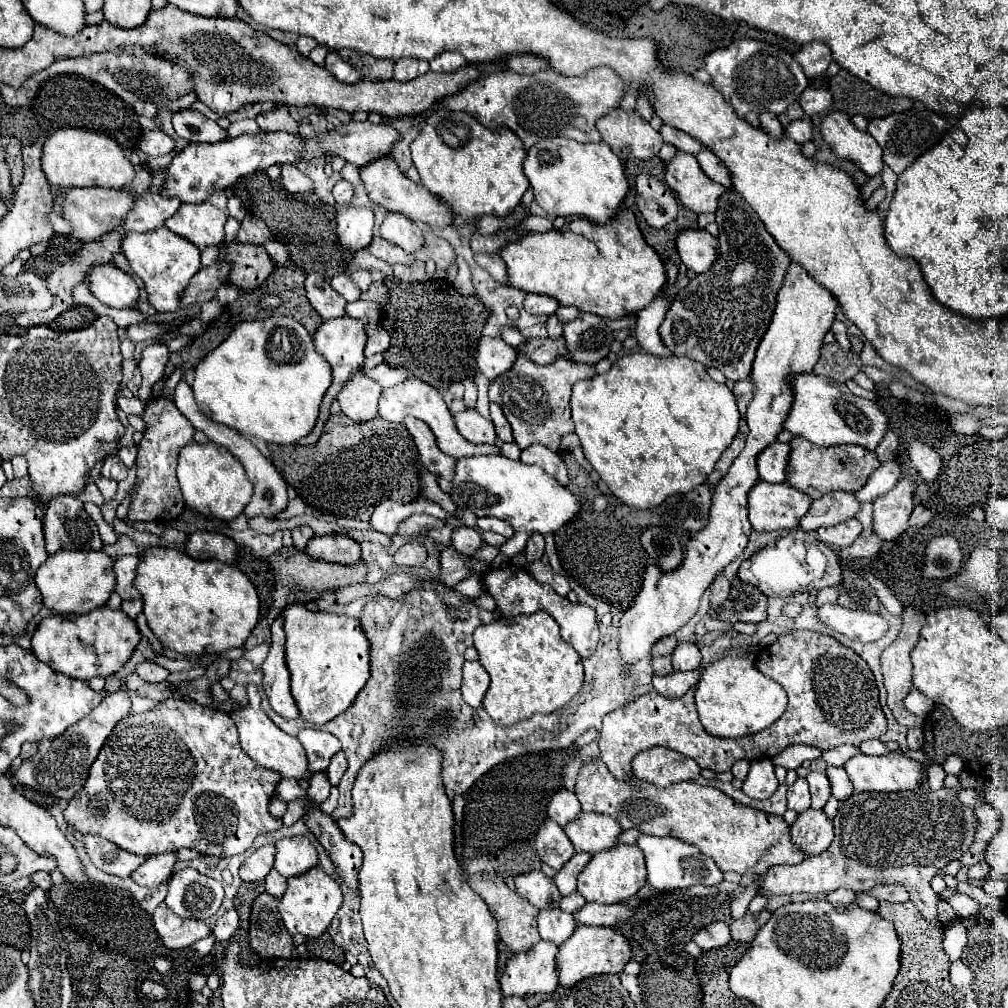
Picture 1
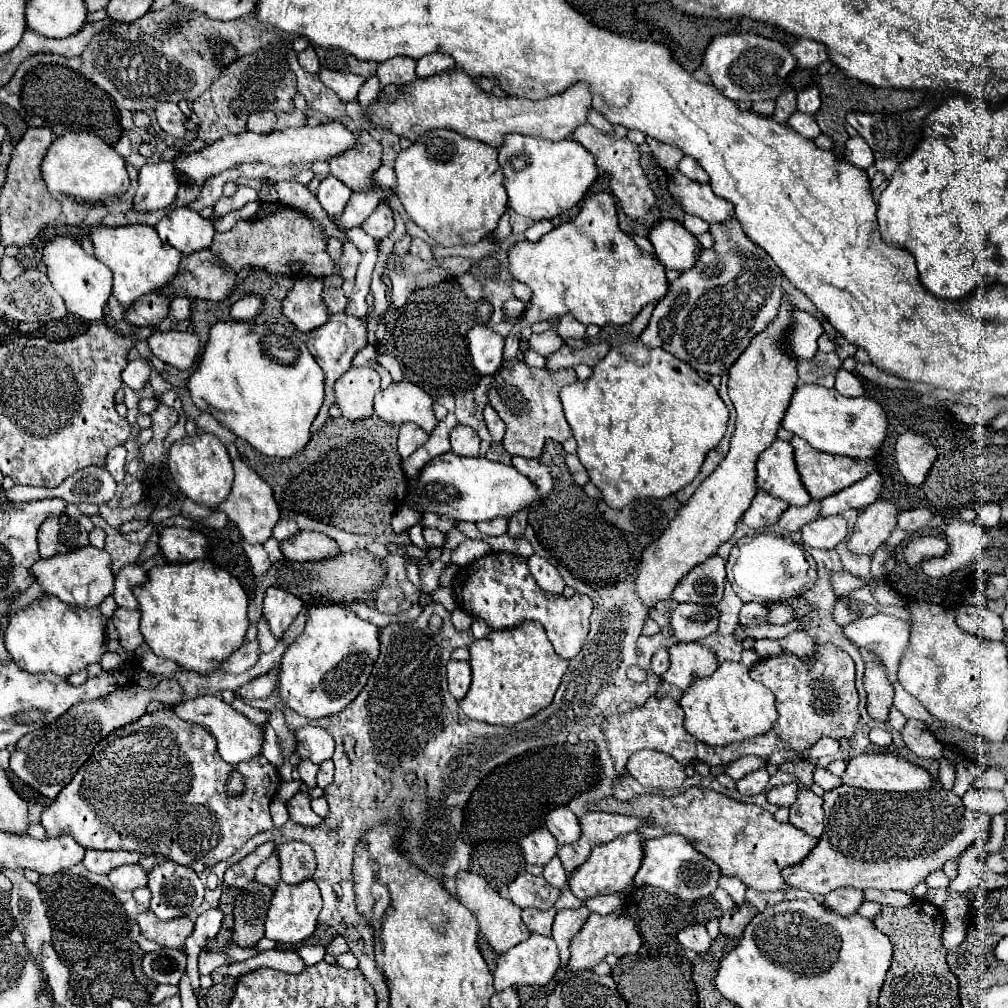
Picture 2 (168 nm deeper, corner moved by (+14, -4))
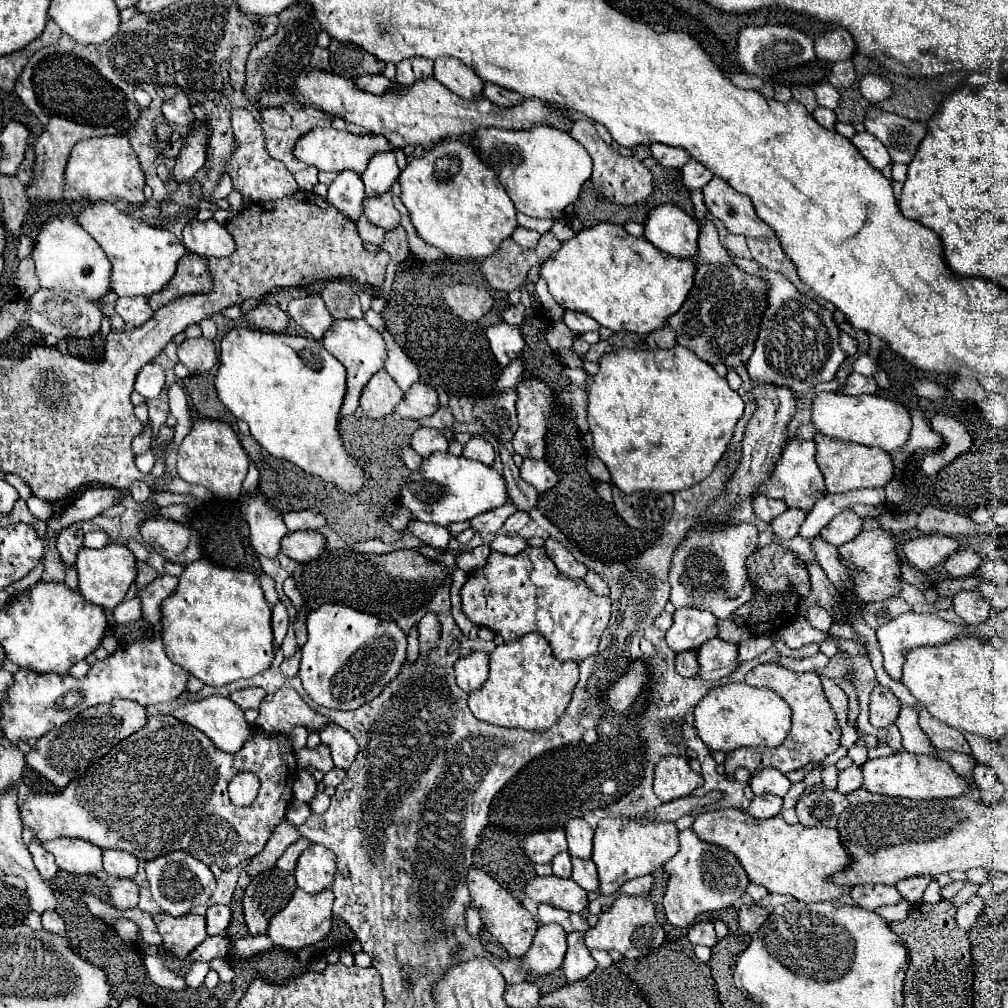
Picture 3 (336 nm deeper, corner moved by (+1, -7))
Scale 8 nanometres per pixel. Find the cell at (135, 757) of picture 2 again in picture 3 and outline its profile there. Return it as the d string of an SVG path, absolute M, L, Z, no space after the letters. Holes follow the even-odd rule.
M165 714L149 716L149 722L139 732L121 740L111 752L107 752L87 772L71 780L63 792L57 794L29 794L21 806L23 826L29 826L39 842L55 838L81 838L101 850L115 848L137 856L139 860L155 860L175 850L185 850L199 862L211 866L217 864L221 870L231 870L239 862L259 854L273 830L281 820L289 802L293 800L293 782L297 776L297 762L289 748L287 736L255 736L237 754L221 752L213 748L213 742L197 728ZM237 772L255 772L261 780L255 802L247 808L237 808L227 796L227 784Z

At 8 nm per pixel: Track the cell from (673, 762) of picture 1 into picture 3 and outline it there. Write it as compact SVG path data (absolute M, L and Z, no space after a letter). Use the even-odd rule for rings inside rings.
M665 756L655 766L653 792L663 800L671 802L693 794L703 786L701 774L695 774L683 756Z

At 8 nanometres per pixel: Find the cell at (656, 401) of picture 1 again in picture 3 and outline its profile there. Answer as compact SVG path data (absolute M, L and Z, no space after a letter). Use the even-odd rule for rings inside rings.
M681 346L663 350L619 348L601 356L599 372L593 376L587 396L587 420L595 454L607 466L611 482L623 494L639 490L675 494L703 482L721 460L733 436L733 428L743 416L743 400L729 388L727 380L721 378L711 364L705 364Z

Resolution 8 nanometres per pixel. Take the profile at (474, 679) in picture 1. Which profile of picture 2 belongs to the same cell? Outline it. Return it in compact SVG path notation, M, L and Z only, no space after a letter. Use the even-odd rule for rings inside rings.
M448 661L448 689L460 701L470 689L470 663L468 661Z

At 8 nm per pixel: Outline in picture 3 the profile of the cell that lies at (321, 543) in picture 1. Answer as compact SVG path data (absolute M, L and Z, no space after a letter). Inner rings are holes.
M293 532L281 542L281 552L297 562L317 560L327 550L327 540L319 532Z

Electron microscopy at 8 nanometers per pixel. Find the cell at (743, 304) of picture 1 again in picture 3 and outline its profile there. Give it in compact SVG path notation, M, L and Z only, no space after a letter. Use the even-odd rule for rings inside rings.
M704 264L695 272L695 284L687 300L673 316L667 318L667 324L675 330L679 346L693 350L701 360L709 362L711 366L715 364L725 364L727 368L745 366L753 354L753 348L759 336L759 324L767 310L767 290L769 290L767 280L755 274L741 272L737 266L723 266L721 270L721 266L719 269L714 269L713 265Z

